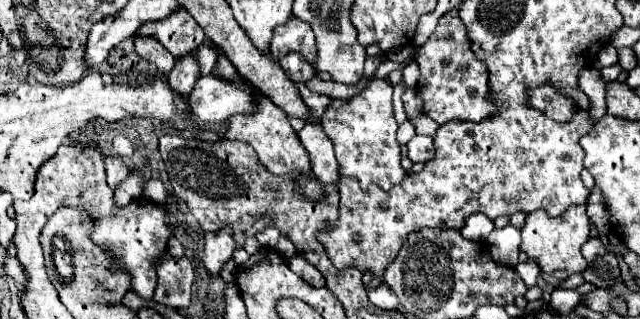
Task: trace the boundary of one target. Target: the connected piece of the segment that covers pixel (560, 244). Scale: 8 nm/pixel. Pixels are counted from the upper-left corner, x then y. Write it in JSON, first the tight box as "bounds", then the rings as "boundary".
{"bounds":[521,206,591,280],"boundary":[[[571,206],[565,214],[561,214],[561,218],[549,218],[545,210],[535,210],[533,214],[527,214],[525,226],[521,230],[521,250],[525,250],[529,258],[535,258],[545,274],[565,280],[571,274],[583,274],[587,268],[581,246],[591,238],[589,232],[591,222],[587,218],[585,206]]]}

